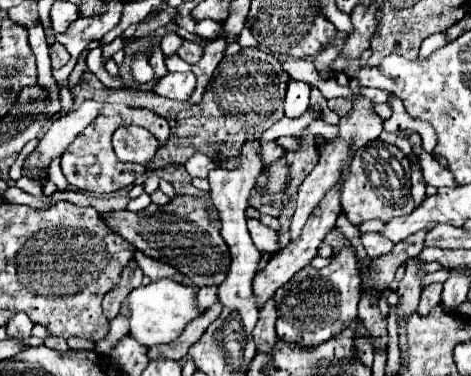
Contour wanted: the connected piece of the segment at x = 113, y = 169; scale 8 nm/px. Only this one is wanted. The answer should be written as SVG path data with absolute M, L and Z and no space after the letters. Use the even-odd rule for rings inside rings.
M107 104L107 110L103 110L71 144L69 150L61 156L61 168L65 178L69 180L71 186L79 188L79 190L89 190L89 192L113 192L119 188L127 188L135 184L135 178L139 178L139 174L145 172L145 166L141 164L125 164L121 160L115 158L113 146L111 146L111 136L119 126L129 126L129 124L137 124L147 128L153 136L157 136L157 140L161 144L167 142L169 138L169 124L153 114L147 108L129 108L125 104Z

